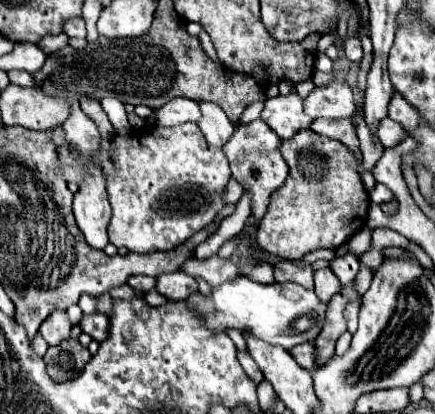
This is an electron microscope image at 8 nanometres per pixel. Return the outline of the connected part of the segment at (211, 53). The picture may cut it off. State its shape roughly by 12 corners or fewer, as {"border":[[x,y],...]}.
{"border":[[206,31],[198,36],[202,48],[216,63],[218,60],[211,38]]}

